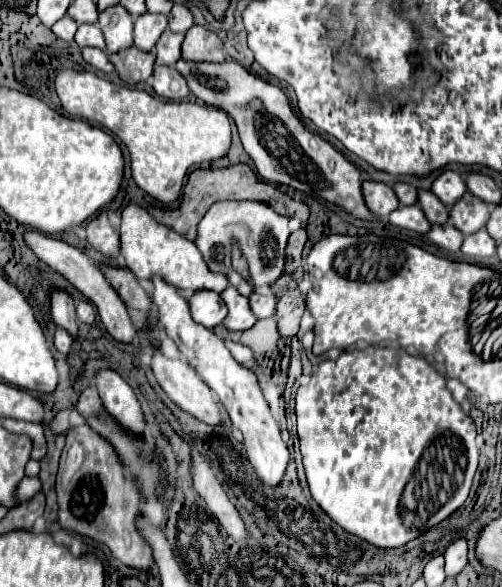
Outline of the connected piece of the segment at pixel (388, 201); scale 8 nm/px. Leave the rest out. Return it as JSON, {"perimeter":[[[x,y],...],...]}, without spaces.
{"perimeter":[[[372,180],[362,182],[362,194],[364,194],[366,208],[376,218],[382,218],[382,220],[386,220],[386,216],[400,206],[398,198],[394,196],[394,190],[384,182],[372,182]]]}

